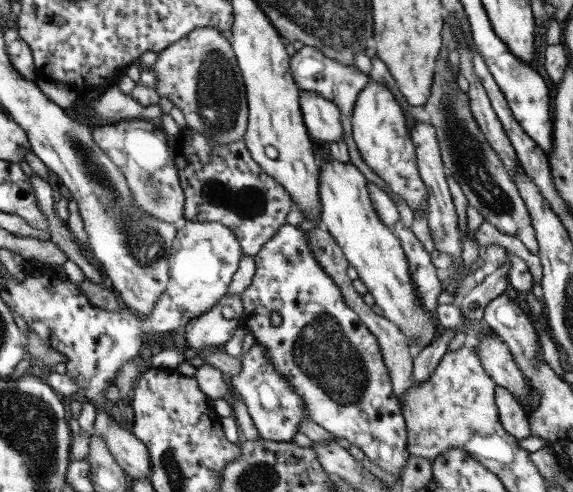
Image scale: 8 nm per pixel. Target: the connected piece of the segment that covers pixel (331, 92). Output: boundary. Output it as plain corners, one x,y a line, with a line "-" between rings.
304,46
297,52
292,52
290,70
301,90
319,92
328,100
334,101
345,115
353,116
356,101
360,93
371,81
370,75
358,70
355,65
346,66
343,62
330,60
321,50

